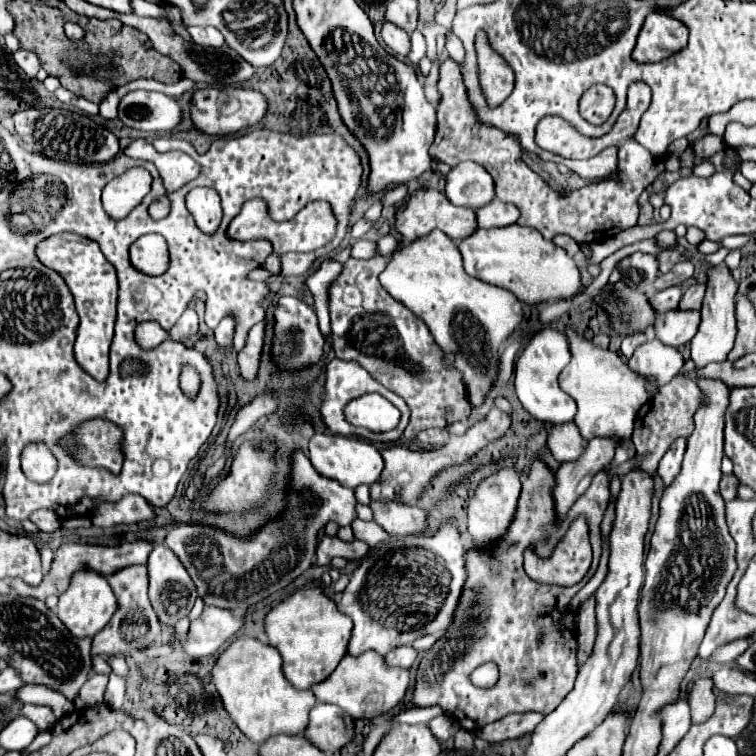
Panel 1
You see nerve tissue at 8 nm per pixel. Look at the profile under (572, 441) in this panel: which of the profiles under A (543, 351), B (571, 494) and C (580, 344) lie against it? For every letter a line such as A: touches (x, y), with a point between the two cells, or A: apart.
A: touches (562, 422)
B: touches (576, 458)
C: touches (578, 431)

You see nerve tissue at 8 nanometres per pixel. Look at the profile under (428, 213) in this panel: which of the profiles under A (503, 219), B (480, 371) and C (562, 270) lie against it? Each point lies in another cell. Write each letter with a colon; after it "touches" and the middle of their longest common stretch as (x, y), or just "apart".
A: touches (476, 218)
B: touches (429, 233)
C: touches (467, 235)

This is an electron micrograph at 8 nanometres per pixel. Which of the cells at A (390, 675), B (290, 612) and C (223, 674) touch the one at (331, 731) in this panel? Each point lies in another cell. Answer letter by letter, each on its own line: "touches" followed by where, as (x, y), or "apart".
A: touches (337, 706)
B: apart
C: touches (308, 718)

